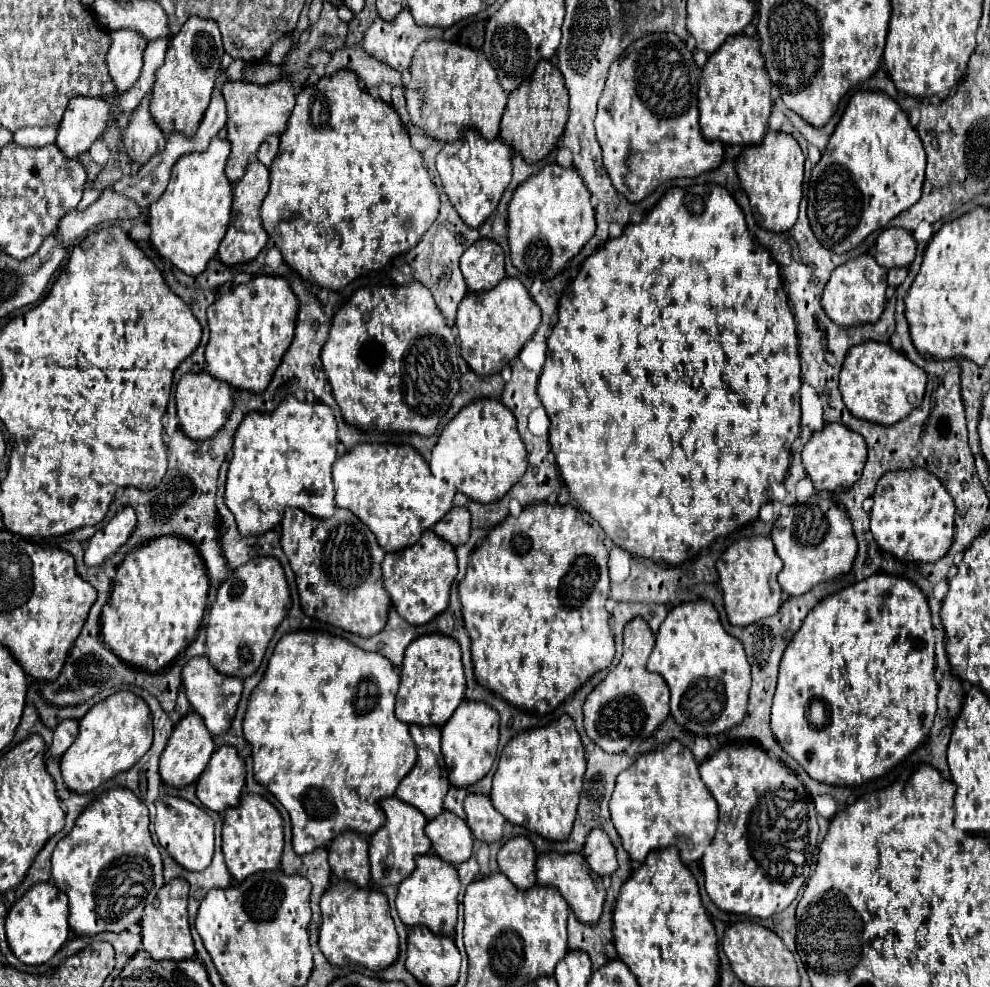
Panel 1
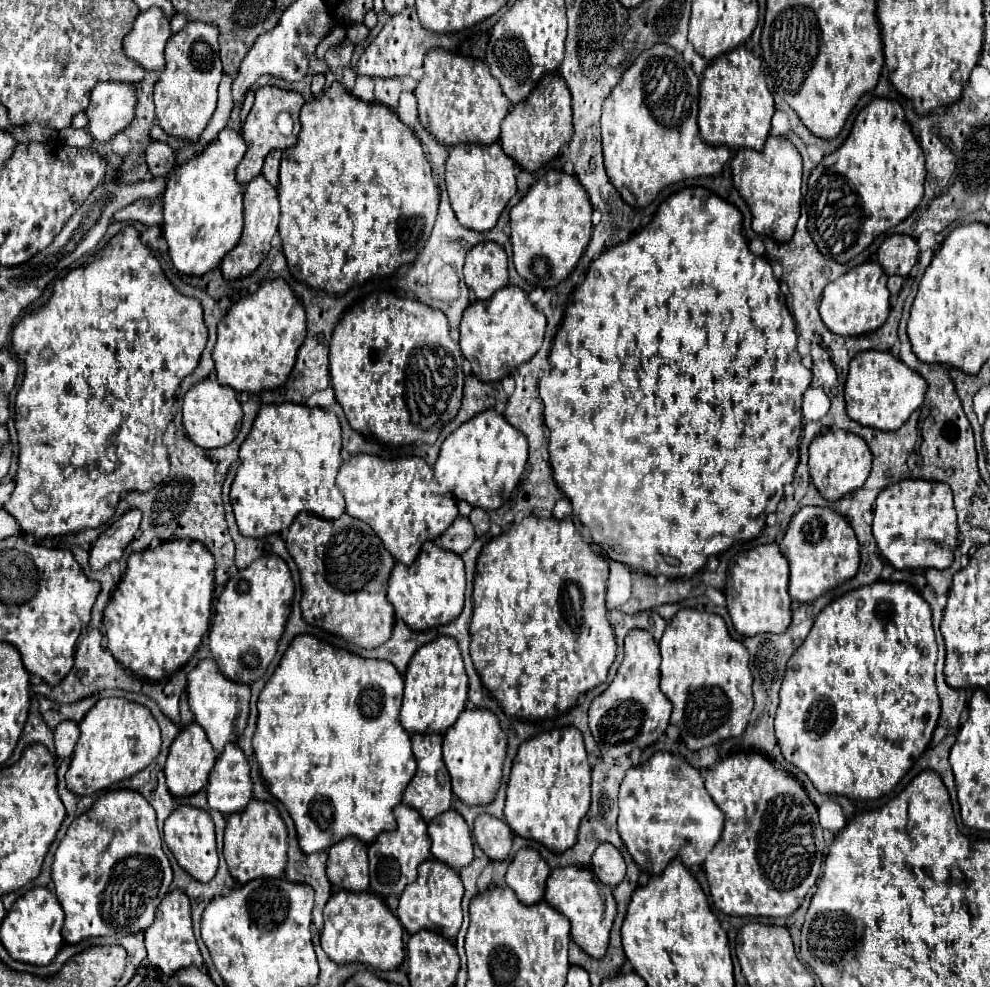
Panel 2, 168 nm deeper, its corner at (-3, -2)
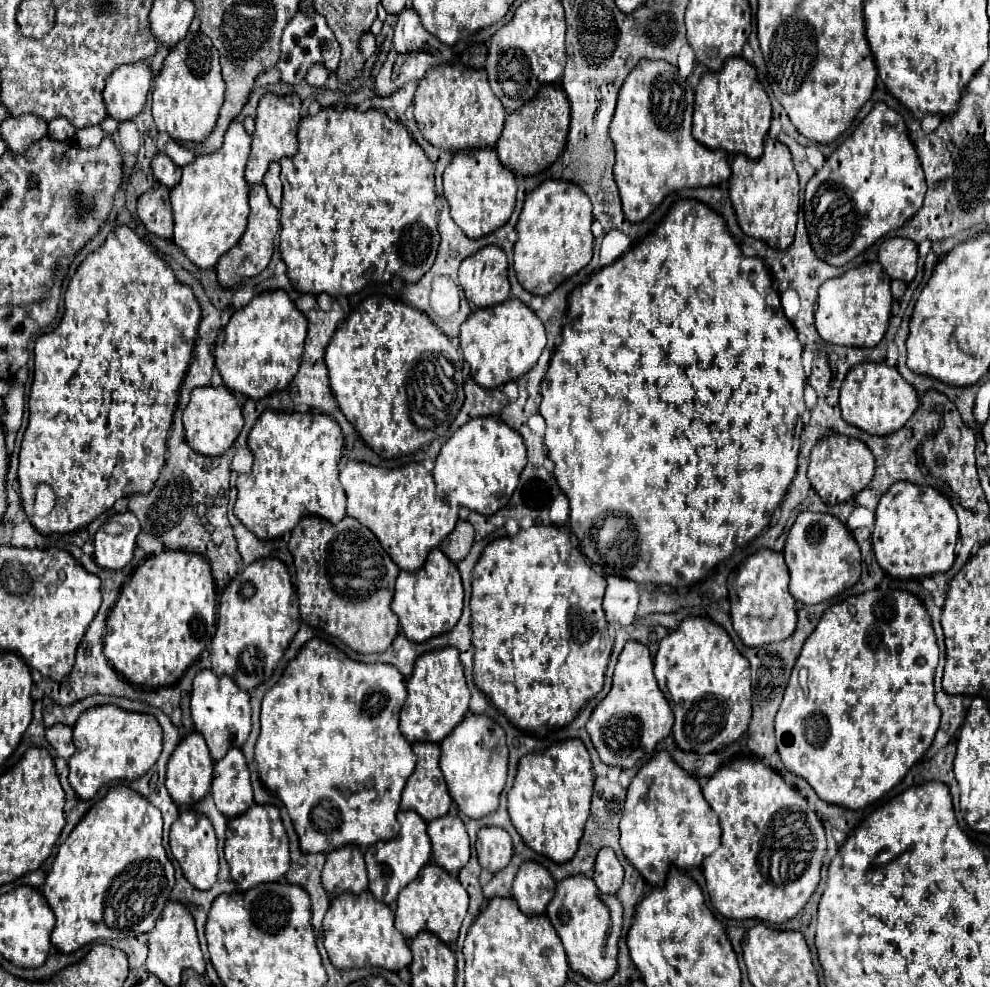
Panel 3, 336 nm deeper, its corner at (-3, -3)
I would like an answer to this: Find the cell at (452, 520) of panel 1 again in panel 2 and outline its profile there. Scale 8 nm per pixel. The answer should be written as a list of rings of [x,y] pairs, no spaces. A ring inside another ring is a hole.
[[[456,517],[454,523],[440,535],[440,547],[462,555],[474,541],[474,527],[466,517]]]

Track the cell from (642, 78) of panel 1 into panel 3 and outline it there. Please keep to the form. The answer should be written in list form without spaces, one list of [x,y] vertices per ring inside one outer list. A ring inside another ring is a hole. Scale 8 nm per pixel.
[[[642,60],[624,80],[616,112],[610,124],[610,138],[616,150],[614,180],[620,190],[624,216],[630,222],[642,222],[652,210],[662,202],[662,198],[680,188],[698,188],[698,186],[716,186],[722,180],[730,178],[728,154],[722,150],[710,150],[692,136],[692,112],[694,112],[694,88],[680,76],[678,68],[664,60]]]

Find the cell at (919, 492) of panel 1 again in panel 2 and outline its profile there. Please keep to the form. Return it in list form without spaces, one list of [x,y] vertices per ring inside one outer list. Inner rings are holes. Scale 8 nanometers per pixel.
[[[904,479],[880,491],[874,503],[872,533],[880,553],[896,569],[948,569],[958,545],[956,509],[946,483]]]

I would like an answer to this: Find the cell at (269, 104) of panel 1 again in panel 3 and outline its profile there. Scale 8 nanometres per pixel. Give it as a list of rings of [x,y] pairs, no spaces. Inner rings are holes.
[[[264,94],[262,96],[256,108],[256,118],[254,118],[256,130],[252,134],[252,152],[246,164],[246,172],[244,172],[244,178],[248,184],[260,184],[270,162],[280,160],[284,156],[294,156],[294,152],[298,150],[296,130],[298,130],[298,120],[300,120],[300,108],[302,108],[302,100],[296,94],[290,94],[290,96]]]

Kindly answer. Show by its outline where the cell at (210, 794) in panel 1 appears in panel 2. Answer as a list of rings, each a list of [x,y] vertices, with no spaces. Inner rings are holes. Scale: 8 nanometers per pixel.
[[[234,743],[226,745],[220,753],[206,787],[208,805],[222,815],[232,815],[242,811],[252,799],[252,779],[250,765],[242,749]]]

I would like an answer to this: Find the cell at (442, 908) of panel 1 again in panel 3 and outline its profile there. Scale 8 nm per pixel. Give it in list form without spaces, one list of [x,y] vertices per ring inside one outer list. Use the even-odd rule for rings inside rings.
[[[426,864],[418,878],[410,882],[396,900],[396,928],[406,936],[414,938],[418,932],[434,932],[442,942],[452,944],[458,940],[460,924],[468,910],[468,894],[458,884],[458,878],[450,876],[444,868],[436,864]]]

